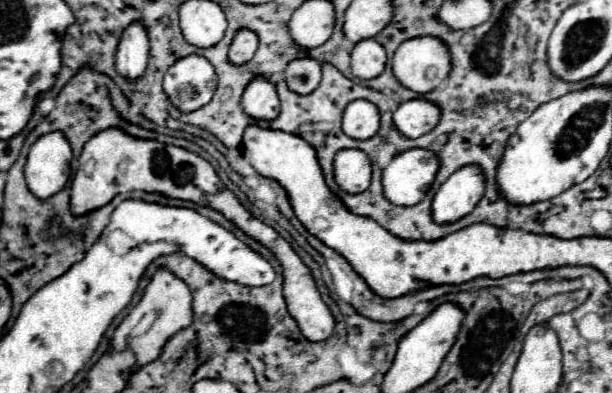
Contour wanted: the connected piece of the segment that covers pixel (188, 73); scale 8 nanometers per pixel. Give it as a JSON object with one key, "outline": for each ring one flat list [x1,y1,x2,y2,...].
{"outline":[[201,55,175,61,165,73,163,89,171,103,181,111,195,111,207,105,217,87,217,73]]}

